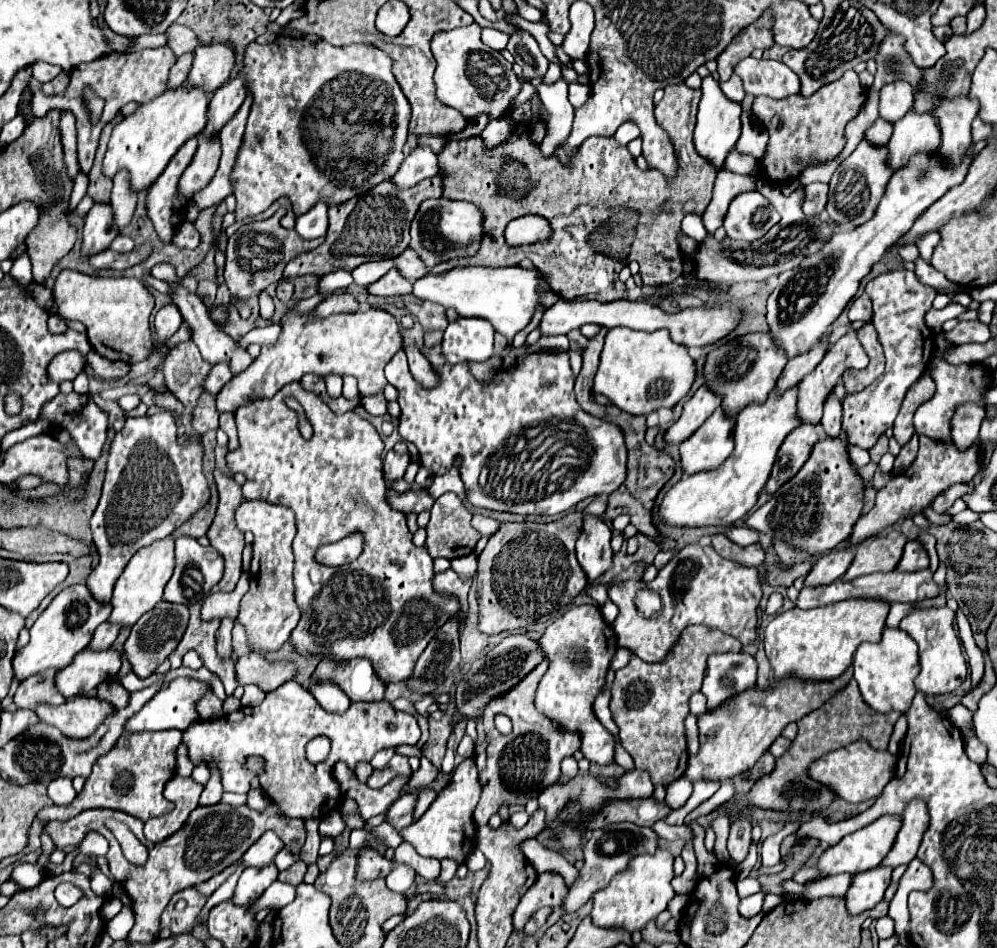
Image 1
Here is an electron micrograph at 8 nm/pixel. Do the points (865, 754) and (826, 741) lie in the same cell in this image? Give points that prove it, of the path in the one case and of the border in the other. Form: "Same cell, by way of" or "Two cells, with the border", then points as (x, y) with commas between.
Two cells, with the border (812, 765), (816, 760), (827, 755), (827, 753), (860, 740), (867, 741), (867, 743), (871, 744), (871, 747), (877, 749)

